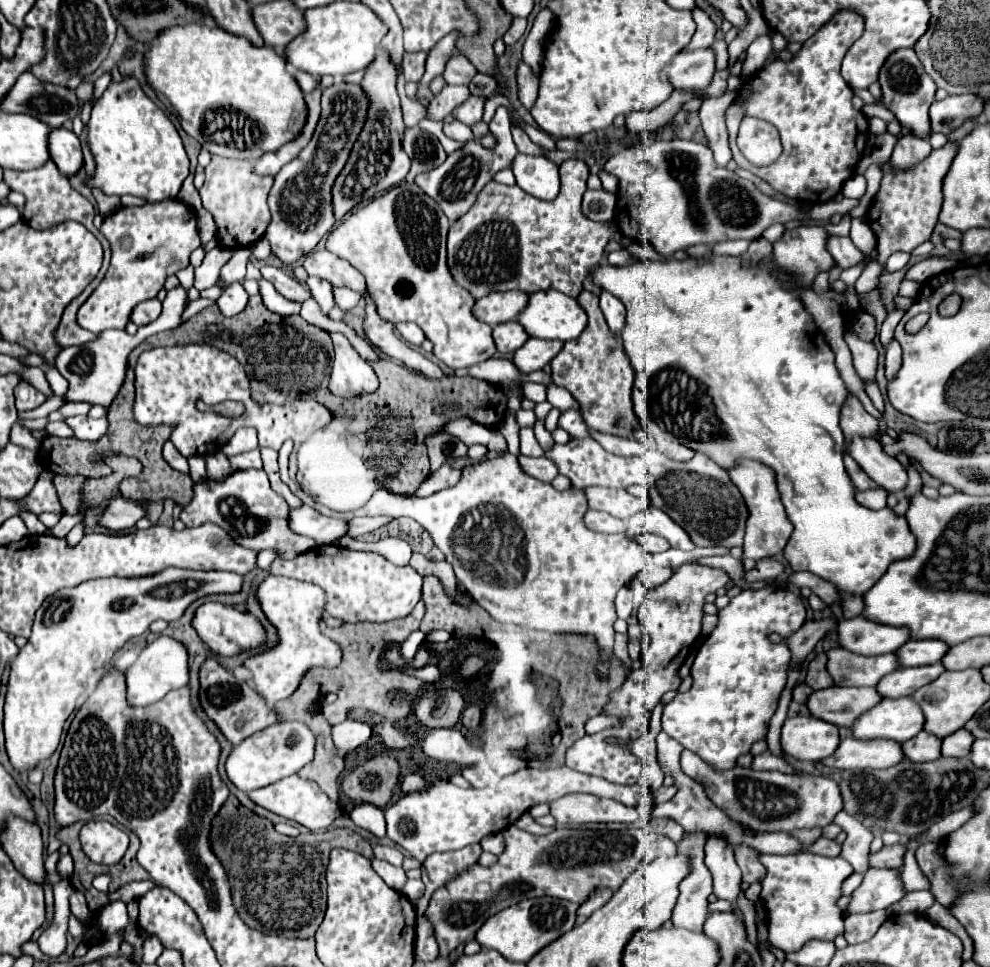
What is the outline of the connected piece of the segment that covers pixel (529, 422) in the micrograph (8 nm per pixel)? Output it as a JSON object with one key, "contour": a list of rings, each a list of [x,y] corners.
{"contour":[[[520,408],[520,410],[516,412],[516,422],[518,422],[518,426],[534,426],[534,422],[536,422],[534,410],[524,410],[524,408]]]}

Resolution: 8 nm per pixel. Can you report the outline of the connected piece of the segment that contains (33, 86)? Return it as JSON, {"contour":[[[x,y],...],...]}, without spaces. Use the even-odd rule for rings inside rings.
{"contour":[[[22,74],[14,90],[10,90],[10,98],[2,102],[2,110],[30,114],[50,128],[62,128],[66,120],[74,120],[80,114],[80,100],[66,86],[42,82],[34,74]]]}

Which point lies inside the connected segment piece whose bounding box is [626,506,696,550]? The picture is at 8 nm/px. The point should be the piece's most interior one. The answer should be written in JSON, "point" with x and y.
{"point":[653,520]}

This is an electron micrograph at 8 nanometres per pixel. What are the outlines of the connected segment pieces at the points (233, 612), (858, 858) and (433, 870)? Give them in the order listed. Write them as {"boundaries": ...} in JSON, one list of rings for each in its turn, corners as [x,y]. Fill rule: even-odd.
{"boundaries":[[[[208,602],[200,606],[196,610],[192,624],[198,630],[200,638],[210,646],[210,650],[220,656],[236,656],[240,652],[248,652],[258,646],[264,646],[266,642],[266,628],[260,624],[256,616],[252,616],[250,612],[240,612],[232,606],[218,604],[218,602]]],[[[840,812],[833,823],[841,826],[842,830],[848,834],[848,838],[842,844],[842,858],[846,858],[848,862],[852,862],[854,872],[864,874],[870,868],[870,860],[868,860],[868,850],[870,850],[870,842],[874,838],[874,834],[856,818],[852,818],[846,812]]],[[[480,844],[466,846],[466,848],[460,848],[460,850],[452,850],[452,852],[430,854],[430,858],[426,858],[426,862],[422,864],[422,880],[426,884],[426,894],[420,900],[414,902],[418,916],[422,916],[426,912],[432,894],[438,888],[444,888],[458,874],[462,874],[464,870],[474,866],[478,862],[480,854],[482,854]]]]}

